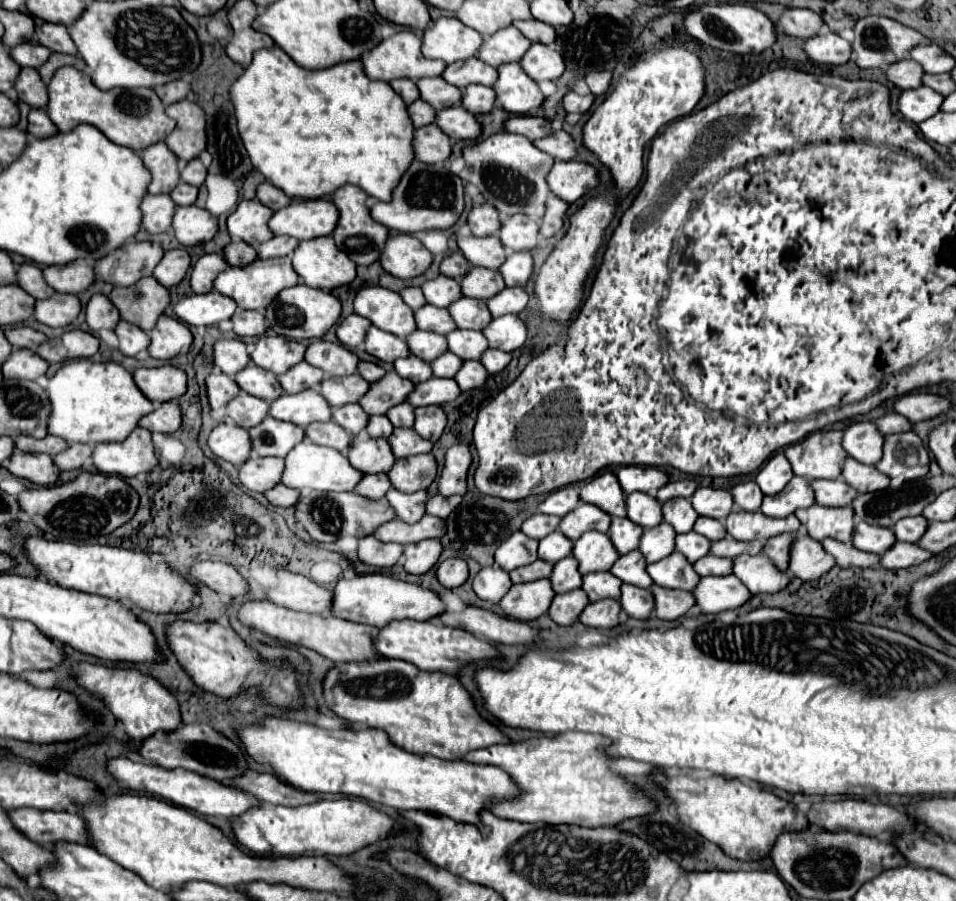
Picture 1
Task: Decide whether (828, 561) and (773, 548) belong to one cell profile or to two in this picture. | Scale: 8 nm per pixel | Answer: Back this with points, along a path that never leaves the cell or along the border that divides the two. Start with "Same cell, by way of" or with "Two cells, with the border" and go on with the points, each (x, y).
Two cells, with the border (788, 572), (790, 563), (790, 550), (793, 546), (793, 543), (795, 542), (795, 534)

